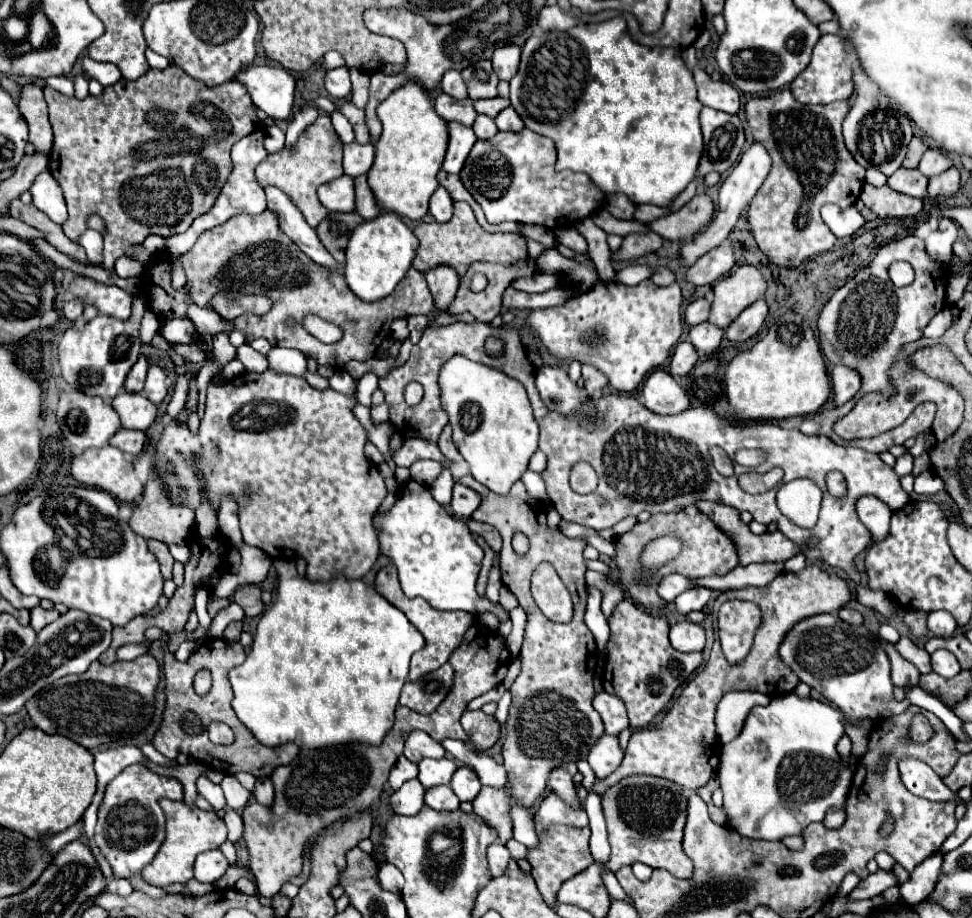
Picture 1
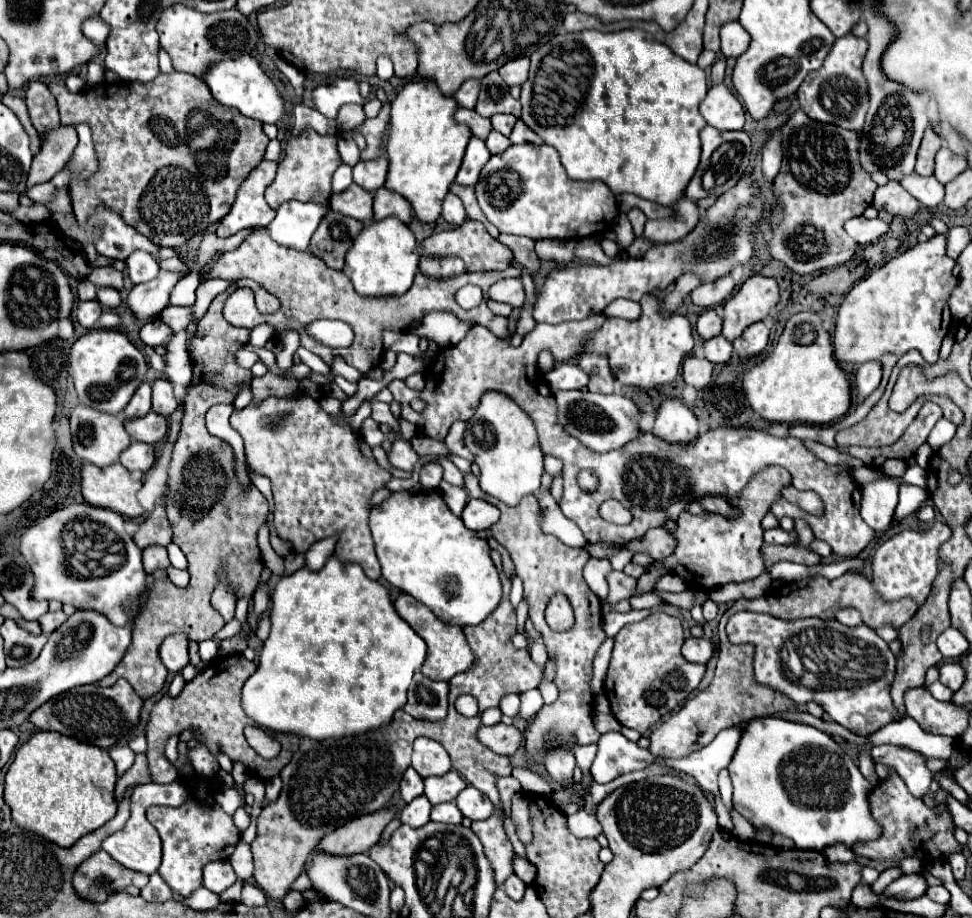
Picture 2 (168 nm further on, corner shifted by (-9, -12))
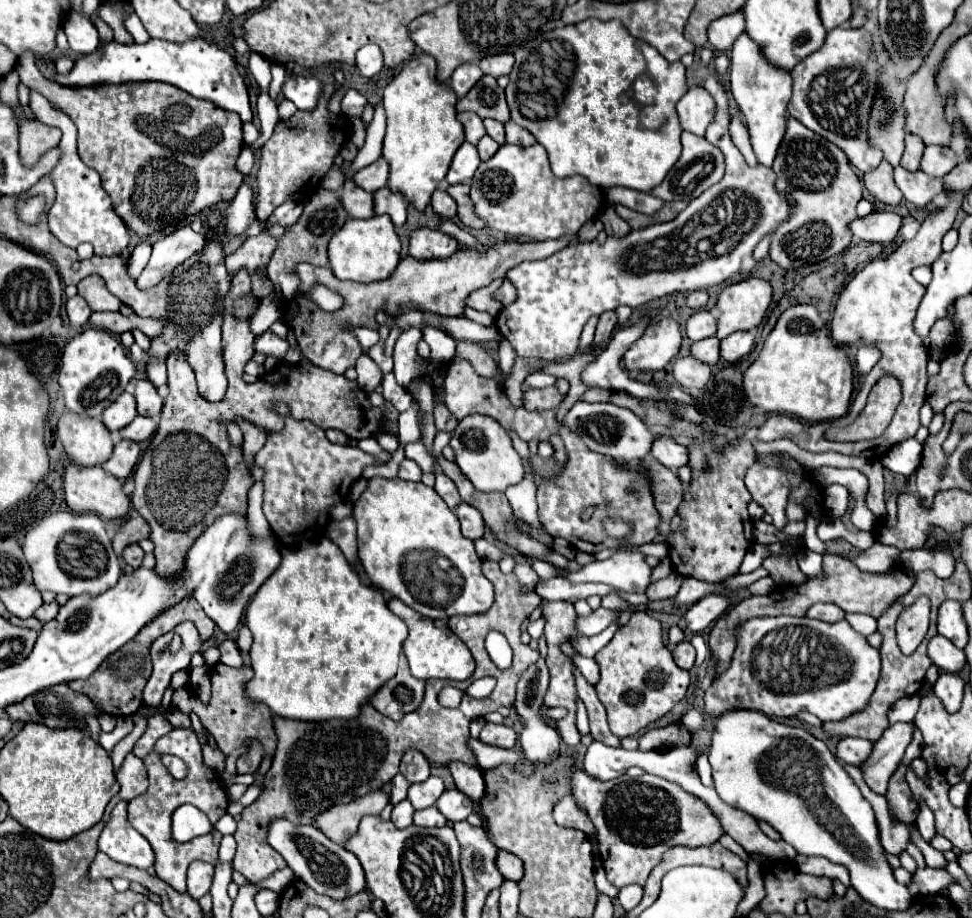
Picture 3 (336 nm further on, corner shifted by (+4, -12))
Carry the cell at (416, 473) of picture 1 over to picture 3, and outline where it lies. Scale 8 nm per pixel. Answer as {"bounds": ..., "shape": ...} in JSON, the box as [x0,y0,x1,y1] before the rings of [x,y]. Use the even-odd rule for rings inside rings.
{"bounds":[399,459,423,481],"shape":[[[405,459],[399,467],[399,477],[405,481],[421,481],[421,475],[423,475],[421,467],[411,459]]]}

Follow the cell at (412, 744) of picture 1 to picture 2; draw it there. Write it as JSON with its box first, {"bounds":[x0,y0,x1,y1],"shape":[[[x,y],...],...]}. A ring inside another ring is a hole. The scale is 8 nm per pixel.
{"bounds":[412,737,452,779],"shape":[[[418,737],[414,741],[414,753],[412,753],[412,767],[416,773],[426,779],[426,777],[440,777],[452,769],[450,757],[446,749],[436,743],[434,739],[428,737]]]}

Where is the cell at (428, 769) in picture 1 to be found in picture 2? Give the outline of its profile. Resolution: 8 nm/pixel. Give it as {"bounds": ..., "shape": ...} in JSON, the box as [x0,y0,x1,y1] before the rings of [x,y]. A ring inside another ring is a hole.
{"bounds":[424,771,466,805],"shape":[[[448,771],[442,777],[424,779],[424,785],[424,795],[428,797],[428,801],[432,805],[440,805],[446,801],[454,801],[456,795],[466,787],[466,781],[456,771]]]}

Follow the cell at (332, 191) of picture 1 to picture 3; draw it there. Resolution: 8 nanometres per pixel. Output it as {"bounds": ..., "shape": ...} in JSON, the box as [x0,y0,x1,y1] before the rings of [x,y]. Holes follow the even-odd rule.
{"bounds":[341,179,373,219],"shape":[[[351,179],[345,181],[341,187],[341,205],[353,219],[369,219],[373,217],[373,193],[367,193],[359,185],[355,185]]]}

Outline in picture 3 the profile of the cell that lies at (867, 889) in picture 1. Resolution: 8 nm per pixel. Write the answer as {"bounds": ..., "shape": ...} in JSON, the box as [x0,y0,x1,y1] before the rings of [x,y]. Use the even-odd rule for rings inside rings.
{"bounds":[907,869,955,895],"shape":[[[917,869],[907,889],[911,895],[935,895],[947,889],[955,879],[945,869]]]}

